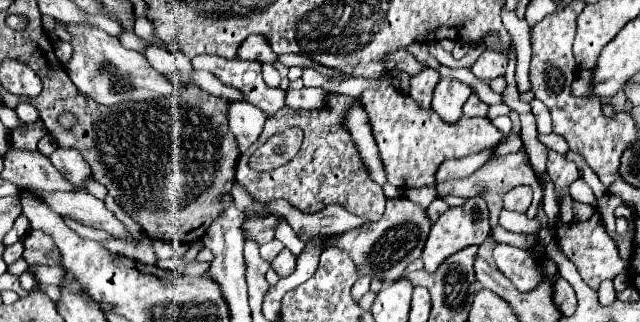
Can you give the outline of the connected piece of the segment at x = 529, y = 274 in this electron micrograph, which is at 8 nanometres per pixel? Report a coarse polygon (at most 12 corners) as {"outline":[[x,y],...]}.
{"outline":[[496,243],[494,261],[519,291],[542,281],[538,251]]}

